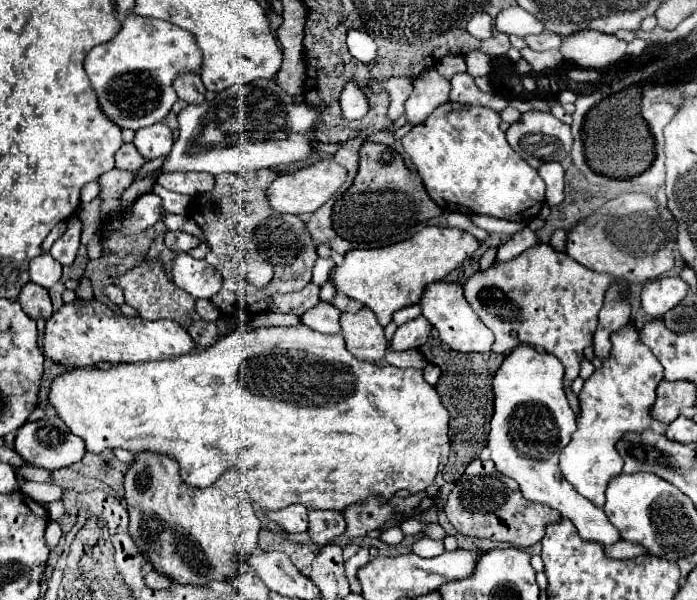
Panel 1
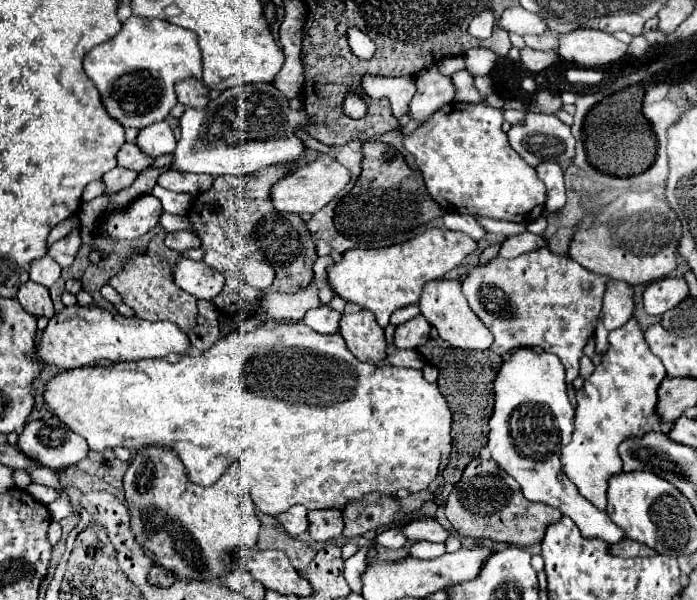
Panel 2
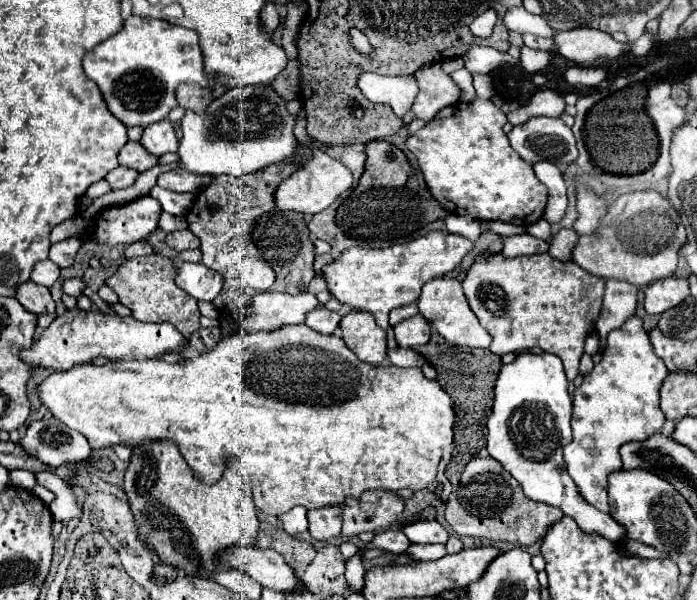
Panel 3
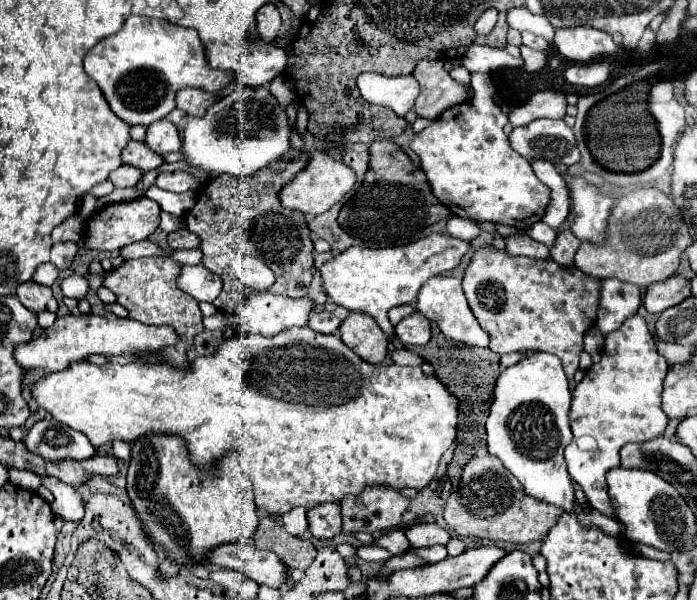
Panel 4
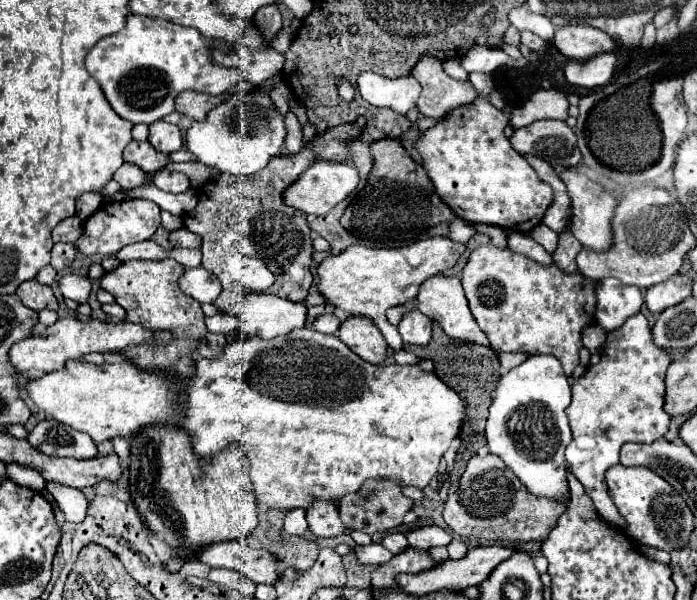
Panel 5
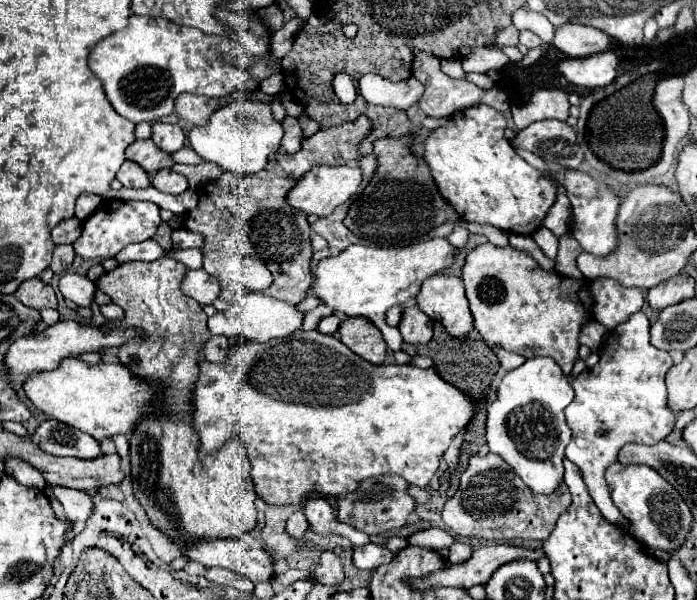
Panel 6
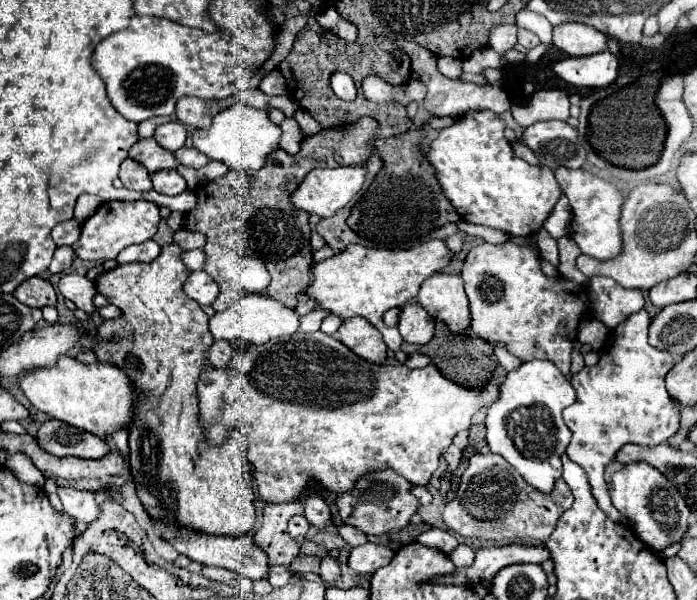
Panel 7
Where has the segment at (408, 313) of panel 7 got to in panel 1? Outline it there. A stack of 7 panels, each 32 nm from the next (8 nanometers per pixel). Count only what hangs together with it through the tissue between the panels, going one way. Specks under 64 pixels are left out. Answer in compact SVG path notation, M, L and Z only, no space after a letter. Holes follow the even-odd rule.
M418 316L402 326L398 326L394 338L392 338L392 348L394 350L410 350L410 348L420 348L426 344L428 334L430 334L430 324L424 316Z

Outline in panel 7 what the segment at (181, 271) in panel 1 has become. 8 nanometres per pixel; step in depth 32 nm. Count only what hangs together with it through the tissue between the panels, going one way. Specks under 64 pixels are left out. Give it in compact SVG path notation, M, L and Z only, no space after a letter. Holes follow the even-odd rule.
M192 272L184 284L184 292L200 306L212 304L218 296L218 284L206 272Z

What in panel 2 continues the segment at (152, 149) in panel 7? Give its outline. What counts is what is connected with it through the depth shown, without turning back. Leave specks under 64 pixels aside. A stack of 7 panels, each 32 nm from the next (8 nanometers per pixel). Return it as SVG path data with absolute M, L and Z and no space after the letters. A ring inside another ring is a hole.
M126 142L120 152L118 152L118 166L122 168L130 168L130 170L136 170L136 172L142 172L146 168L150 168L154 164L154 158L146 156L138 144L134 142Z

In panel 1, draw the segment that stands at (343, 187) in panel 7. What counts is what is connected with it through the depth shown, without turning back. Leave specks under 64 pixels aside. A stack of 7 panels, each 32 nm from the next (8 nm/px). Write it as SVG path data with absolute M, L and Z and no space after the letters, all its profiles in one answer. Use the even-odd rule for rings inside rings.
M322 158L310 166L298 168L294 172L282 174L276 182L268 188L268 202L276 212L288 212L288 214L304 214L304 212L316 212L320 206L324 206L346 182L346 168L336 164L332 158Z

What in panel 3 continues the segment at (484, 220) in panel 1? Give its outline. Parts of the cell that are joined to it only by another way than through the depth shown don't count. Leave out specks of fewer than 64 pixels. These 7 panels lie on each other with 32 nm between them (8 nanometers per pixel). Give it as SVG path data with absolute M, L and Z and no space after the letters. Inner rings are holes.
M486 222L488 230L492 230L494 234L506 238L506 236L514 236L514 234L522 234L526 232L526 228L520 228L516 224L500 224L500 222Z

